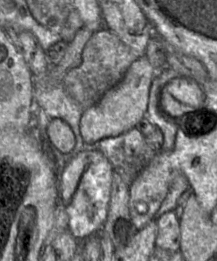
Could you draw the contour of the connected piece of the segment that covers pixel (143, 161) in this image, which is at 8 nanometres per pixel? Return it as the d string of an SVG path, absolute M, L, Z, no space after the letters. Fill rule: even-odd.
M136 127L99 141L97 148L129 186L157 153Z

